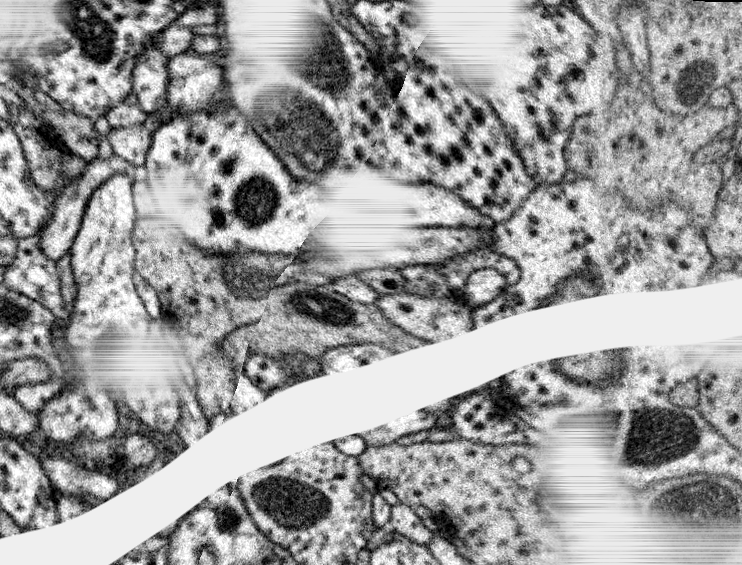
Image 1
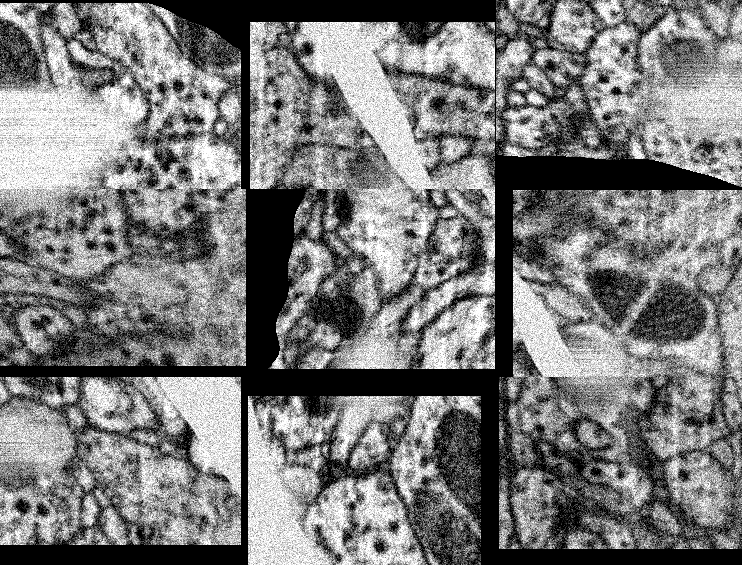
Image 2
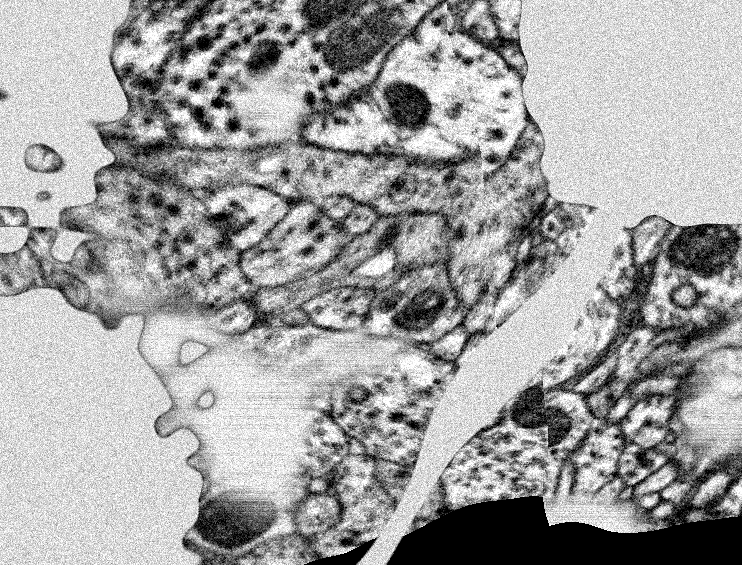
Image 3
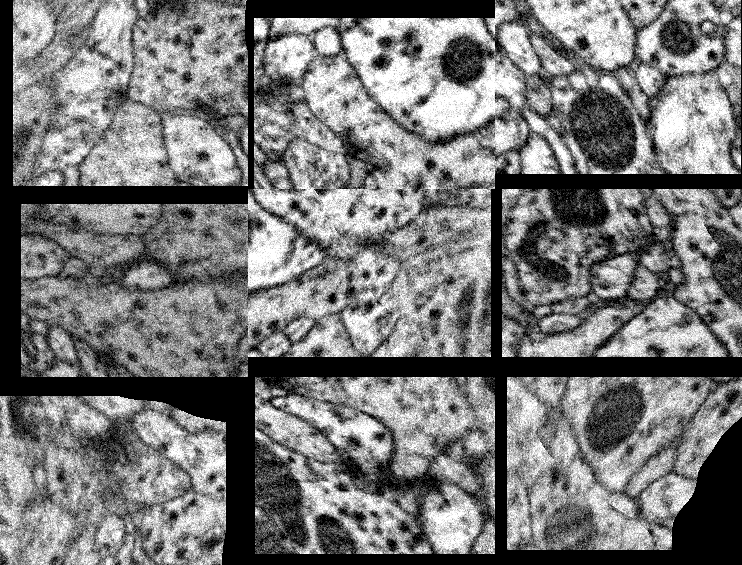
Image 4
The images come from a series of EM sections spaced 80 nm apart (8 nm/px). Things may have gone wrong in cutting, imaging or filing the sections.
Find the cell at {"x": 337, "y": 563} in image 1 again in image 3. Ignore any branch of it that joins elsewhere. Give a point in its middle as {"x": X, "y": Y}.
{"x": 410, "y": 385}

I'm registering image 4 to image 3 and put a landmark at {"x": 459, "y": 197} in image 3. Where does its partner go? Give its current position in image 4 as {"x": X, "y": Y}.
{"x": 430, "y": 171}

